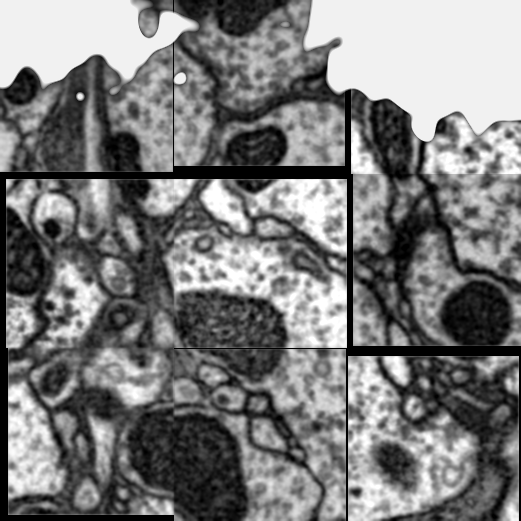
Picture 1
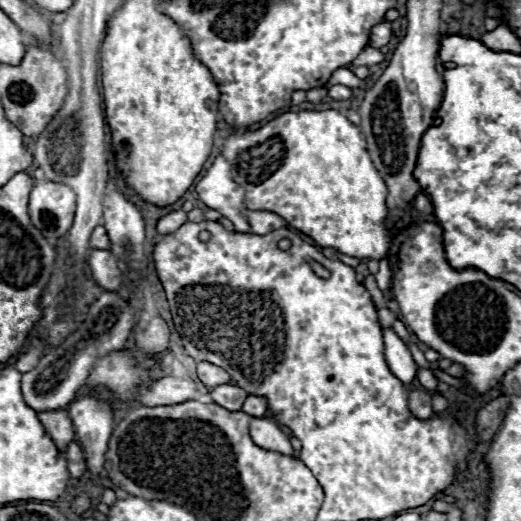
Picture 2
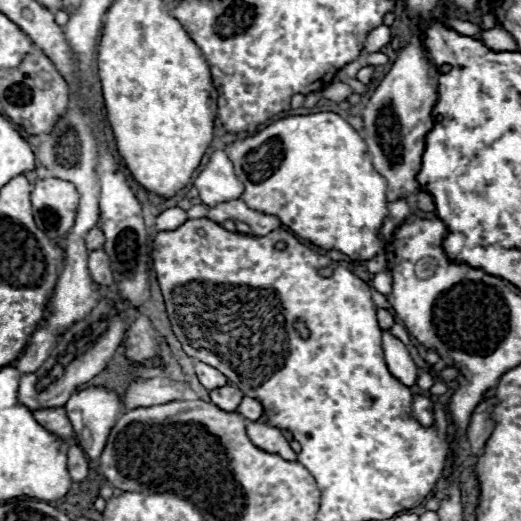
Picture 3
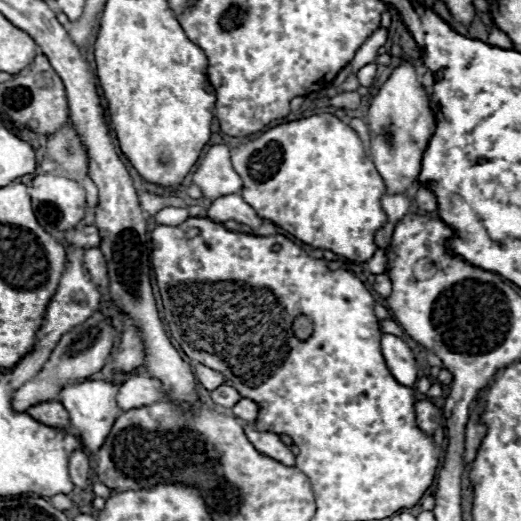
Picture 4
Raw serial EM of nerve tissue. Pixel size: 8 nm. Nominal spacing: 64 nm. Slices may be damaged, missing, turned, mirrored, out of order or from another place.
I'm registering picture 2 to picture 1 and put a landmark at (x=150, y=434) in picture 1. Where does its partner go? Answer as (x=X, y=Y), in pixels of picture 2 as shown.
(x=143, y=441)

